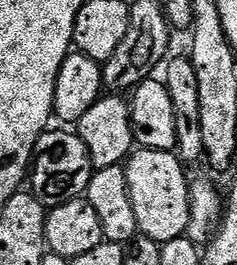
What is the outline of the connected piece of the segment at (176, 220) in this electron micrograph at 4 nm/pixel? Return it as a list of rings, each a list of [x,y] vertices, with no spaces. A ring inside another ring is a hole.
[[[137,148],[124,165],[124,174],[128,184],[130,203],[134,203],[134,219],[138,219],[138,230],[143,236],[161,243],[185,236],[187,224],[190,223],[191,195],[189,193],[190,177],[184,174],[185,162],[175,152],[154,151]]]

